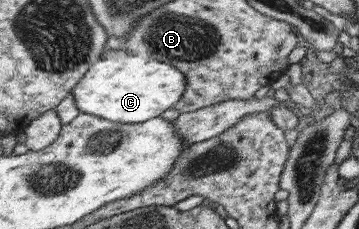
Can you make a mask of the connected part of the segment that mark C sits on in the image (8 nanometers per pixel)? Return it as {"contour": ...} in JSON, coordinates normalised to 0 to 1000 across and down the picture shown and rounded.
{"contour":[[[337,201],[298,214],[284,236],[284,262],[251,288],[201,402],[223,489],[329,537],[387,541],[446,511],[457,485],[490,467],[521,389],[524,345],[490,288],[440,266],[418,236],[365,236]]]}

